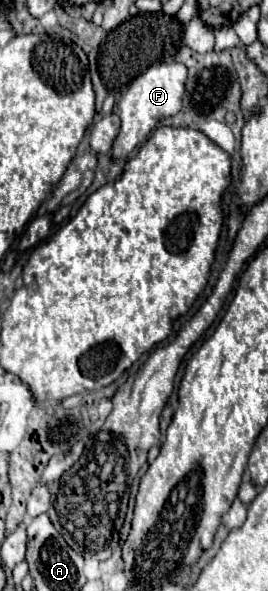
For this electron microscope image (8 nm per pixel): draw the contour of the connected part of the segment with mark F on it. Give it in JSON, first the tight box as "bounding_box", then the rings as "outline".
{"bounding_box":[112,61,188,159],"outline":[[[178,61],[170,63],[156,63],[150,69],[146,69],[142,75],[138,75],[128,86],[128,91],[122,93],[118,101],[120,109],[120,119],[122,119],[122,129],[112,145],[112,155],[116,159],[126,159],[146,137],[156,129],[160,119],[172,117],[182,109],[182,97],[186,91],[186,77],[188,69],[186,65]]]}

